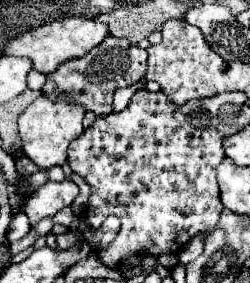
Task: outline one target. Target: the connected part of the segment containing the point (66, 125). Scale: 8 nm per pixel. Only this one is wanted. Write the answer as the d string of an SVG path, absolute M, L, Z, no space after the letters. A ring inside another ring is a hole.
M40 94L22 114L20 114L20 138L22 138L22 148L24 154L38 164L40 168L48 166L62 166L66 160L66 148L68 144L78 138L84 132L82 118L84 118L84 108L76 102L66 100L68 94L58 94L54 100L48 98L46 94Z

